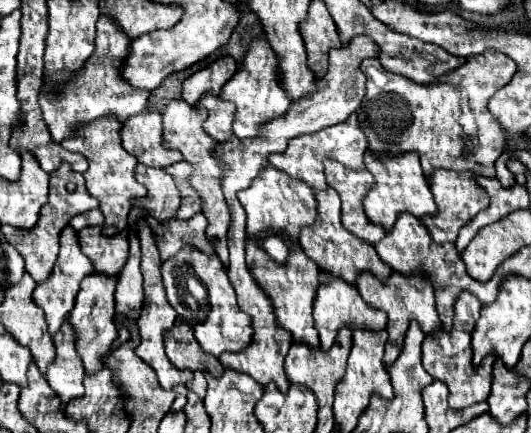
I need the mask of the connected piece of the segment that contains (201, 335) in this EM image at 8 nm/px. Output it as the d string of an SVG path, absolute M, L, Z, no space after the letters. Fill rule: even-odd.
M184 247L176 257L168 259L164 265L174 265L174 267L168 267L168 269L176 269L174 273L168 273L168 277L164 277L164 281L168 285L166 287L168 289L168 301L176 309L176 313L186 323L192 325L194 337L196 337L196 341L200 343L200 347L206 353L210 353L214 357L220 357L224 351L238 353L238 351L246 349L252 343L250 317L238 309L236 293L232 289L232 283L230 283L224 267L222 267L222 261L216 255L208 257L208 255L200 253L194 247ZM184 267L186 267L186 273L194 273L194 277L206 289L204 299L196 299L188 291L188 287L186 287L186 275L182 275L184 273Z

